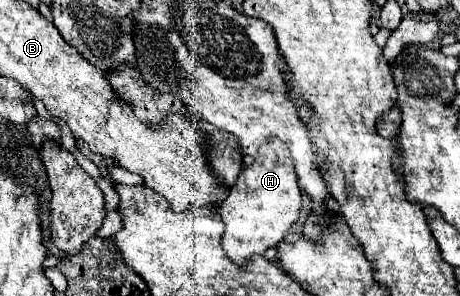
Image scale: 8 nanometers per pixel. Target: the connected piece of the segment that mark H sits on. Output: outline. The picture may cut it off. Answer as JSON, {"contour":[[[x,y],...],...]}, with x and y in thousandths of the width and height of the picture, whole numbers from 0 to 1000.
{"contour":[[[611,476],[572,490],[554,551],[524,578],[515,625],[498,639],[498,659],[472,713],[489,753],[480,828],[507,889],[537,895],[554,861],[572,861],[585,834],[602,834],[654,720],[654,645],[628,503],[620,503]]]}

